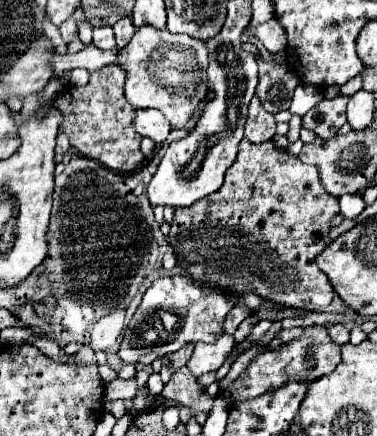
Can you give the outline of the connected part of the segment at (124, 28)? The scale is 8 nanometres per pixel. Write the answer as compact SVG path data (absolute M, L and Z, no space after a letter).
M122 17L114 27L114 33L116 33L116 43L118 43L118 49L122 49L122 47L126 47L128 43L130 43L130 39L132 39L132 35L134 35L134 31L136 31L136 27L132 25L132 21L130 21L130 17Z

